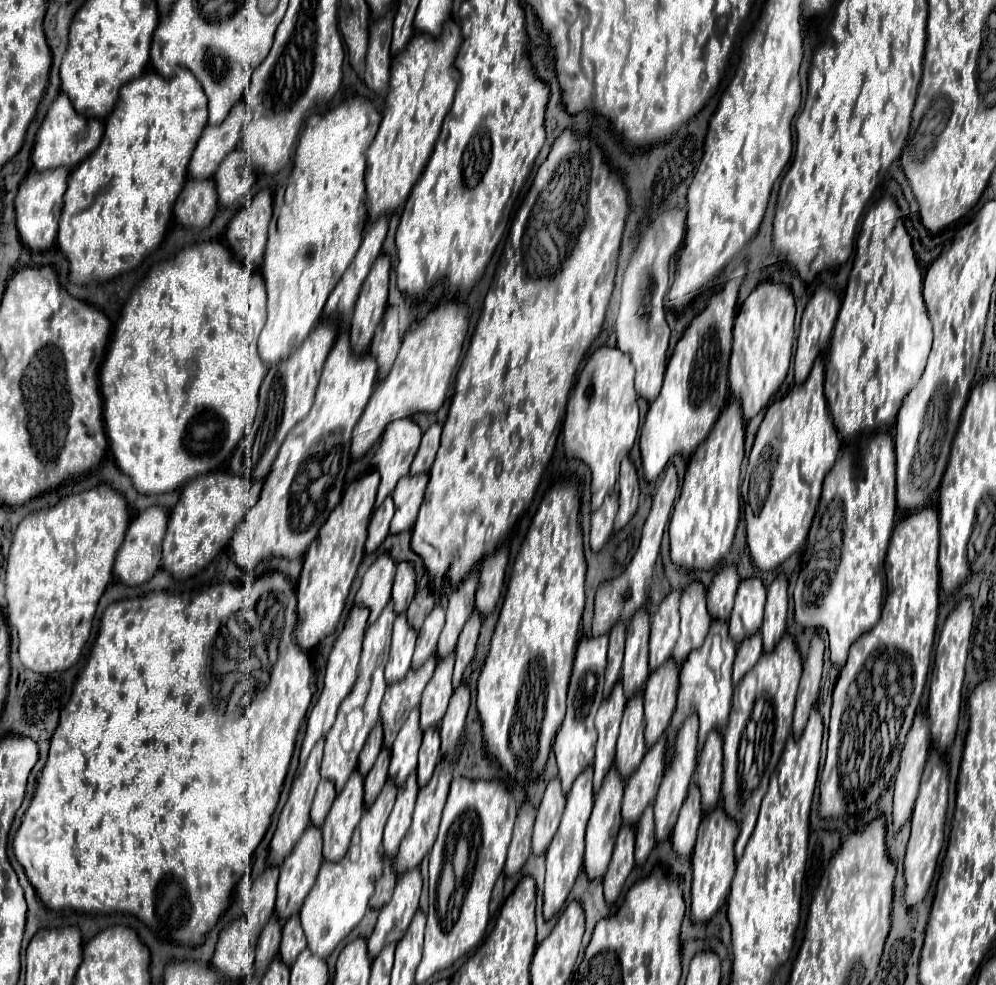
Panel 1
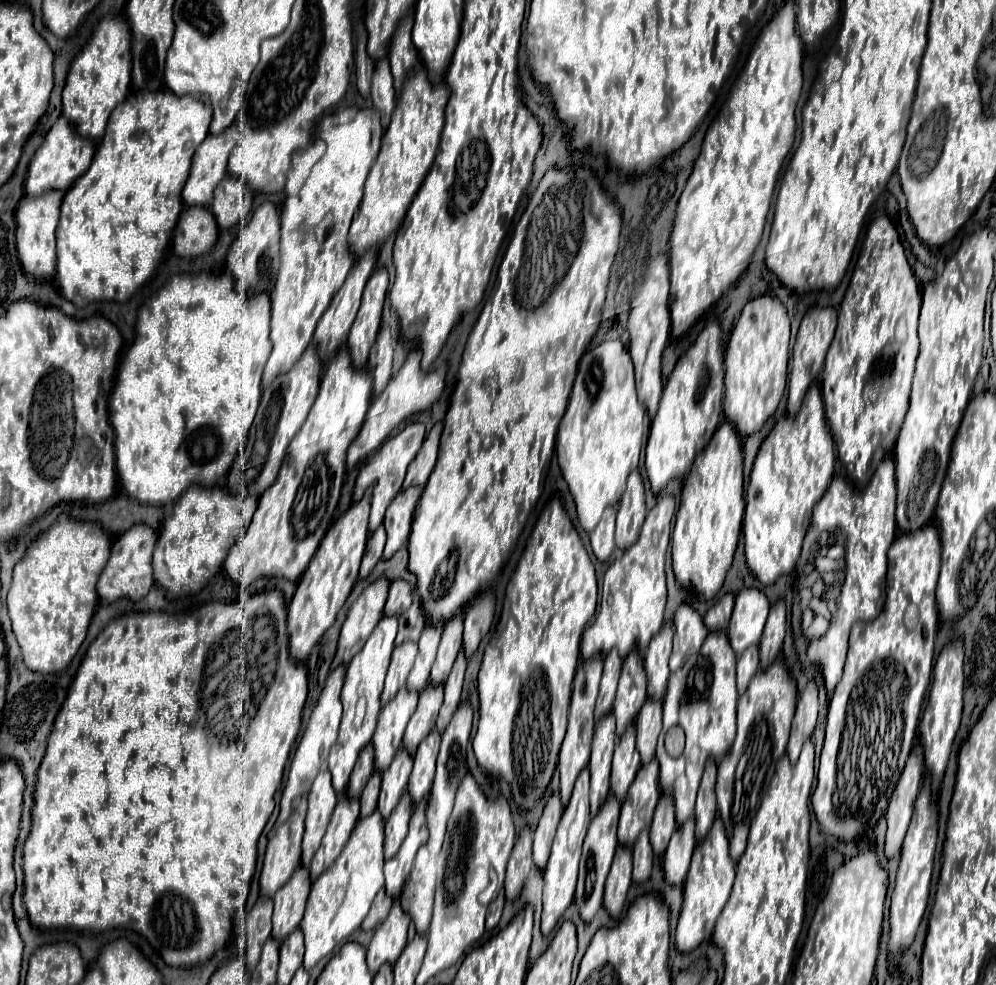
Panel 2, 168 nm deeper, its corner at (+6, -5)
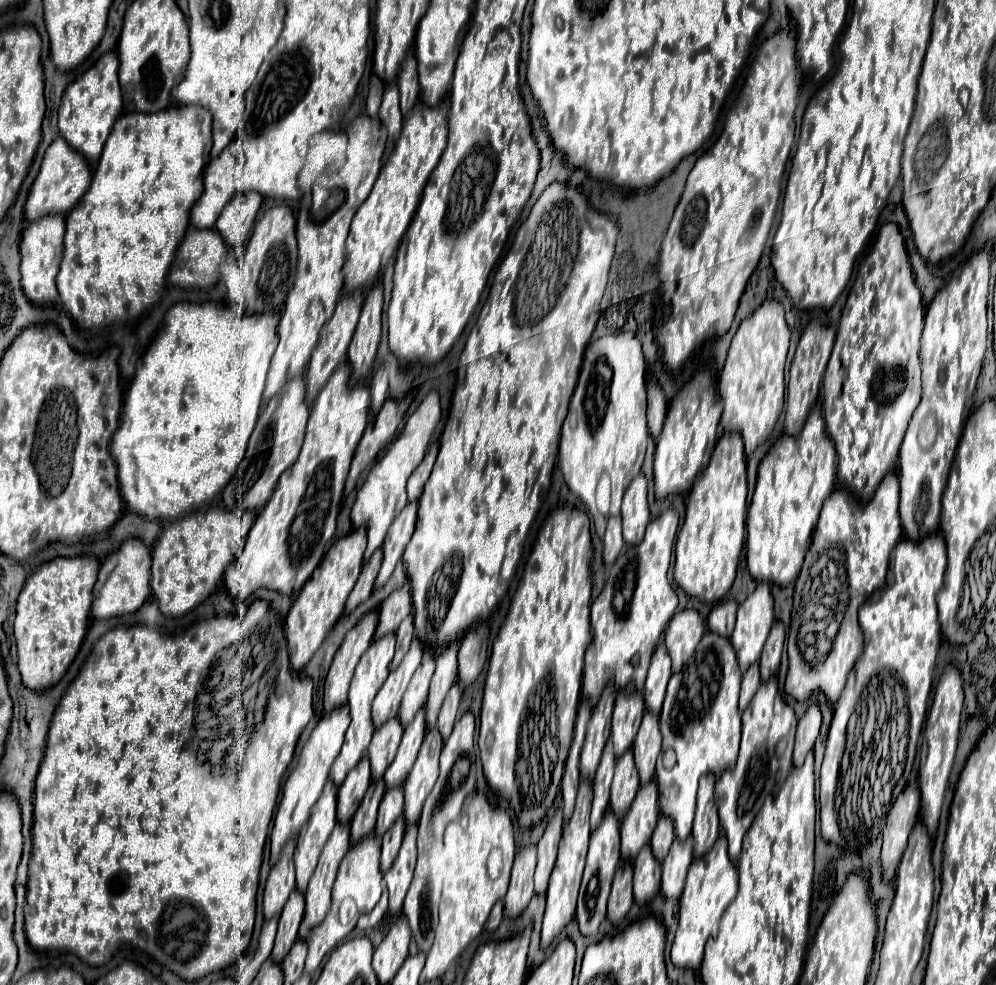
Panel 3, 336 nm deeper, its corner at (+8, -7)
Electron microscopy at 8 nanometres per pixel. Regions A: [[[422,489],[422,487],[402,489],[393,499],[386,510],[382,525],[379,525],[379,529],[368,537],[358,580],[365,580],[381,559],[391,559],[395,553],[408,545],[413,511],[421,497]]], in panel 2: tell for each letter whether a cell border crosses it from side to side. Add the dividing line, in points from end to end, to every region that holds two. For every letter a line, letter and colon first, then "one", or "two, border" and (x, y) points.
A: two, border (383, 524), (385, 545), (381, 555), (382, 558)

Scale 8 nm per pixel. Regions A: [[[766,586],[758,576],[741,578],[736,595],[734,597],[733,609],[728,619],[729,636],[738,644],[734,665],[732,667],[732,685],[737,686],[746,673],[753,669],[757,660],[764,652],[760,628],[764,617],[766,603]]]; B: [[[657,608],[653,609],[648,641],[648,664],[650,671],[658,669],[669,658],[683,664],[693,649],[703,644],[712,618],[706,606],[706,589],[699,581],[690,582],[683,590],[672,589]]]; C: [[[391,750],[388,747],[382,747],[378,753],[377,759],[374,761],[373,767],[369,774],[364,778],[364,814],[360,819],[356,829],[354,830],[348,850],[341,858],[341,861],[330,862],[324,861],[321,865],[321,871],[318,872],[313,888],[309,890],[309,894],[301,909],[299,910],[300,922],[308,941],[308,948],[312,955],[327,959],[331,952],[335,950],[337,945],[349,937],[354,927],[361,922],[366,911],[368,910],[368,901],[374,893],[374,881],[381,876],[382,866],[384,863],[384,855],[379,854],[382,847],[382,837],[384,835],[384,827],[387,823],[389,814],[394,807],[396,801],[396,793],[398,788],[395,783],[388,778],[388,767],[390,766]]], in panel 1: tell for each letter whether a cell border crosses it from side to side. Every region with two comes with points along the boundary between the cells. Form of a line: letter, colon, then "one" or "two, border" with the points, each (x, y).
A: two, border (759, 632), (751, 633), (738, 644)
B: two, border (682, 590), (679, 595), (679, 633), (671, 653), (672, 657)
C: two, border (387, 777), (376, 798), (365, 809)

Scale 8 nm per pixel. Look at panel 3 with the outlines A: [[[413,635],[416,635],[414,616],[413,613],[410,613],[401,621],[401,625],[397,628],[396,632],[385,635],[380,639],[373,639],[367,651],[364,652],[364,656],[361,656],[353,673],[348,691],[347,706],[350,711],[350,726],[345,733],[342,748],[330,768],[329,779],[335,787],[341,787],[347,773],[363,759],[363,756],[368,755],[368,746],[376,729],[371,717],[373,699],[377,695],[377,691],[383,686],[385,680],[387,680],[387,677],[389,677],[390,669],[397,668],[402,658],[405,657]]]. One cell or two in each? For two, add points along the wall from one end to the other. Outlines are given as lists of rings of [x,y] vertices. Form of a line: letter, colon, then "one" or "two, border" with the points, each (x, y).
A: two, border (394, 633), (395, 647), (391, 667)

